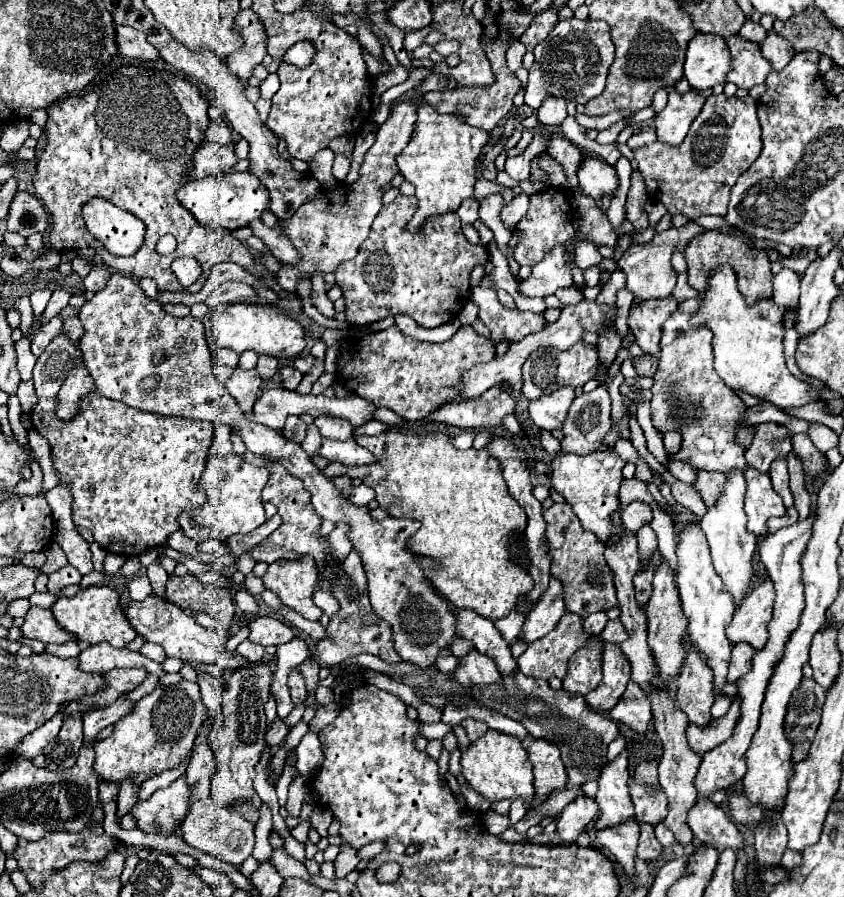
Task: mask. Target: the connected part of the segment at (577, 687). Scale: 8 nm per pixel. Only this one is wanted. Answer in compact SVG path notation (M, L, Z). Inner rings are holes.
M592 635L584 647L580 647L568 661L568 675L564 677L564 689L568 693L586 695L602 681L602 635Z

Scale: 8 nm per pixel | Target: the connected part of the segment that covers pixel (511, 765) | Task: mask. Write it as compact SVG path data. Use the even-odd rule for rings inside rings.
M488 729L488 733L474 741L462 755L462 775L466 777L468 785L482 797L486 797L490 803L502 799L522 799L526 805L530 805L534 799L532 763L528 761L528 753L522 747L522 741L514 735Z

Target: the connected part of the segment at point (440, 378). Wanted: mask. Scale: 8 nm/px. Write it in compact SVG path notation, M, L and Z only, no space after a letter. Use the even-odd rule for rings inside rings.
M396 325L362 335L358 339L344 339L342 353L336 363L336 383L350 393L358 393L376 407L388 407L408 421L422 421L434 411L462 395L462 375L480 363L492 361L496 343L476 333L470 325L460 327L448 341L424 343L404 335Z

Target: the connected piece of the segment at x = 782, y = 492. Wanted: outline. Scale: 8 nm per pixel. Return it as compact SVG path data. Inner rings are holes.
M774 461L770 467L770 477L772 477L772 485L776 489L776 493L784 499L784 507L790 509L794 505L794 495L790 491L790 481L788 481L788 469L786 469L786 461Z

